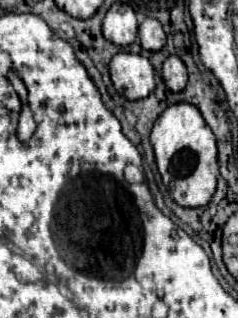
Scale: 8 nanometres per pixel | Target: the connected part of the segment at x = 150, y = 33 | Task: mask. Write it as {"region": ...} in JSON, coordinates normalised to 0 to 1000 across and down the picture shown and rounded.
{"region":[[[609,60],[584,79],[584,135],[609,160],[676,160],[693,148],[693,97],[660,60]]]}

